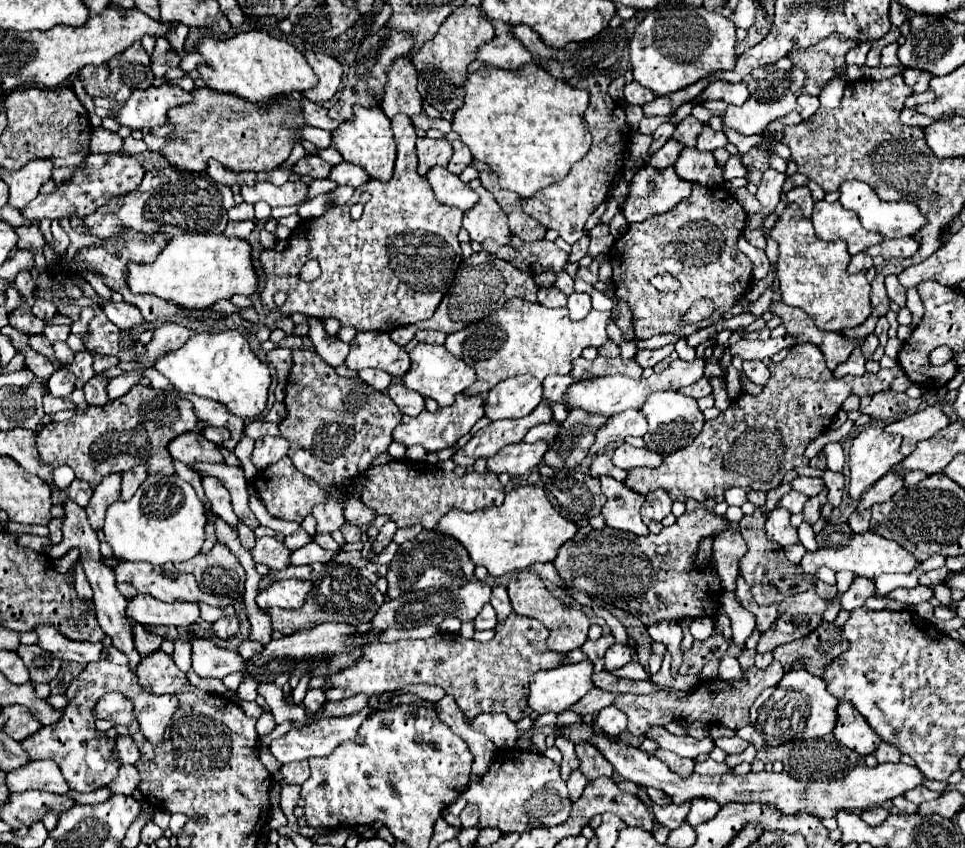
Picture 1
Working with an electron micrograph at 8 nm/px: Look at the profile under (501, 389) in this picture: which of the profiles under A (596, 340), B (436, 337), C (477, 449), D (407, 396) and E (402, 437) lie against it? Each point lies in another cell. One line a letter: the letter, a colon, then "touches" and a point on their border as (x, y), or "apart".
A: touches (512, 376)
B: apart
C: touches (519, 417)
D: apart
E: touches (483, 405)

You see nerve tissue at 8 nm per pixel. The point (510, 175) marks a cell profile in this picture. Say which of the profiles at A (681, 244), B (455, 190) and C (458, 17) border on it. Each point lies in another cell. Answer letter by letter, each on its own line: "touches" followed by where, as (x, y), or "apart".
A: apart
B: apart
C: touches (464, 94)

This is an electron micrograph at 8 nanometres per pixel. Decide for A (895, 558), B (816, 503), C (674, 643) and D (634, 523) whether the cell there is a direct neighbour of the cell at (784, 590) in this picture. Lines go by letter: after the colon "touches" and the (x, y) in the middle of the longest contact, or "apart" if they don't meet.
A: touches (804, 572)
B: apart
C: apart
D: apart

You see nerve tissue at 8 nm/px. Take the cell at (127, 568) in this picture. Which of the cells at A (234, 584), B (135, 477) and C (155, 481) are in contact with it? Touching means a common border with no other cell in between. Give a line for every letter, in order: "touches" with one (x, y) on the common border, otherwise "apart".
A: touches (200, 588)
B: apart
C: touches (147, 562)

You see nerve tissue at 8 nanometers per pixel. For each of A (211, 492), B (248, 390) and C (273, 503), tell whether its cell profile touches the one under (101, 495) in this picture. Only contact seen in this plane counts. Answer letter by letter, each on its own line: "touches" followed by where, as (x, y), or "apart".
A: apart
B: apart
C: apart

